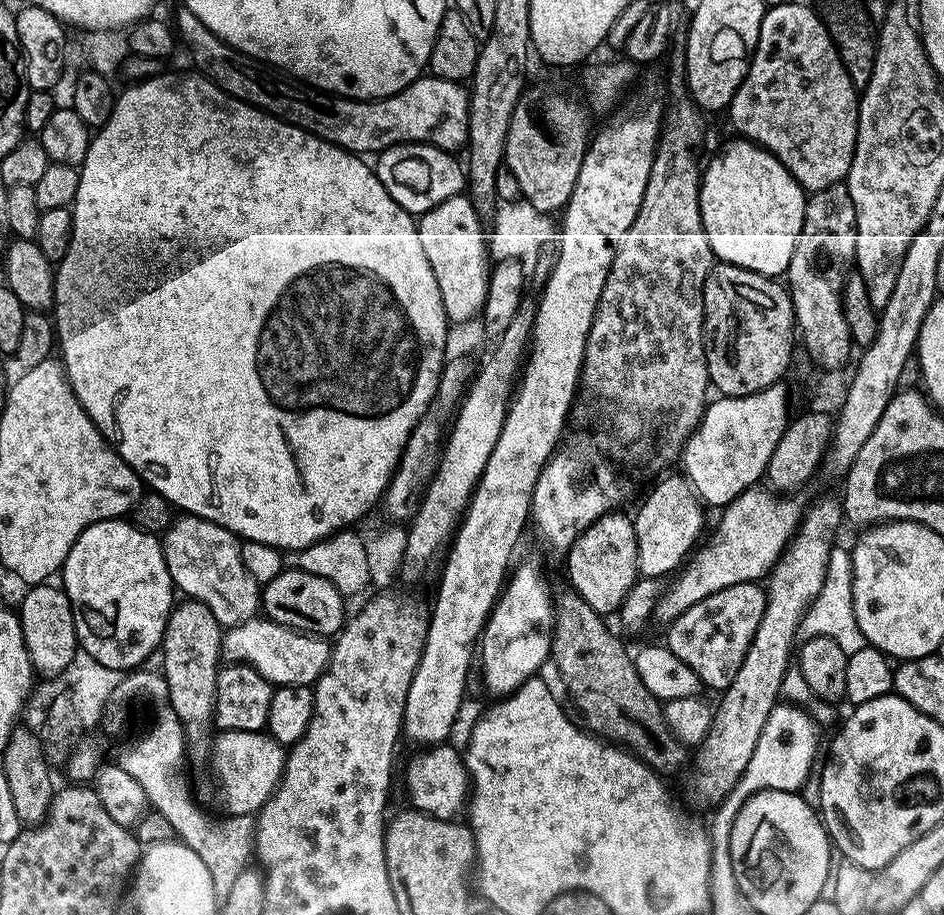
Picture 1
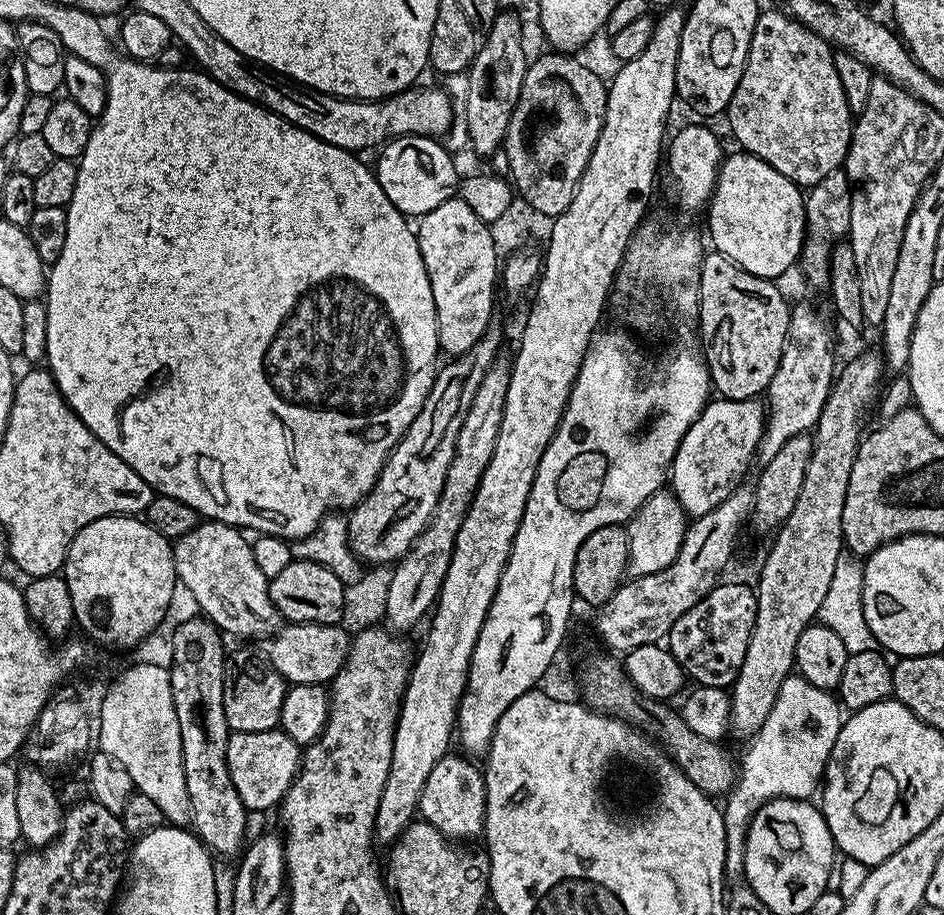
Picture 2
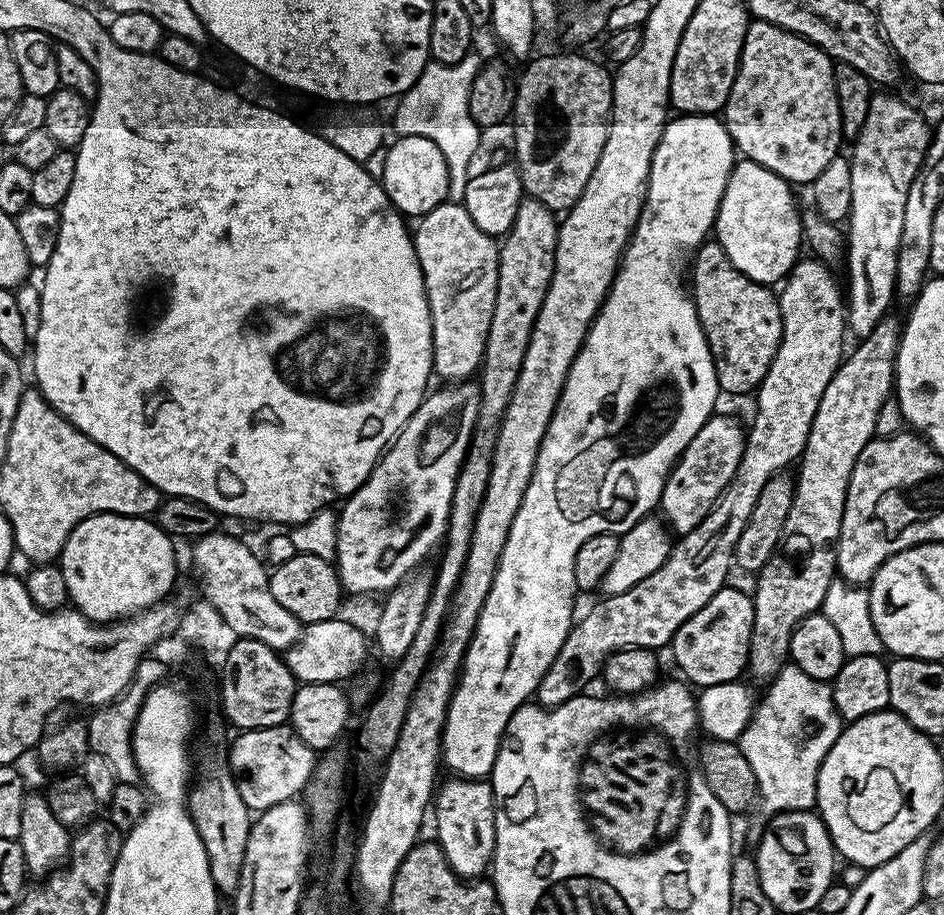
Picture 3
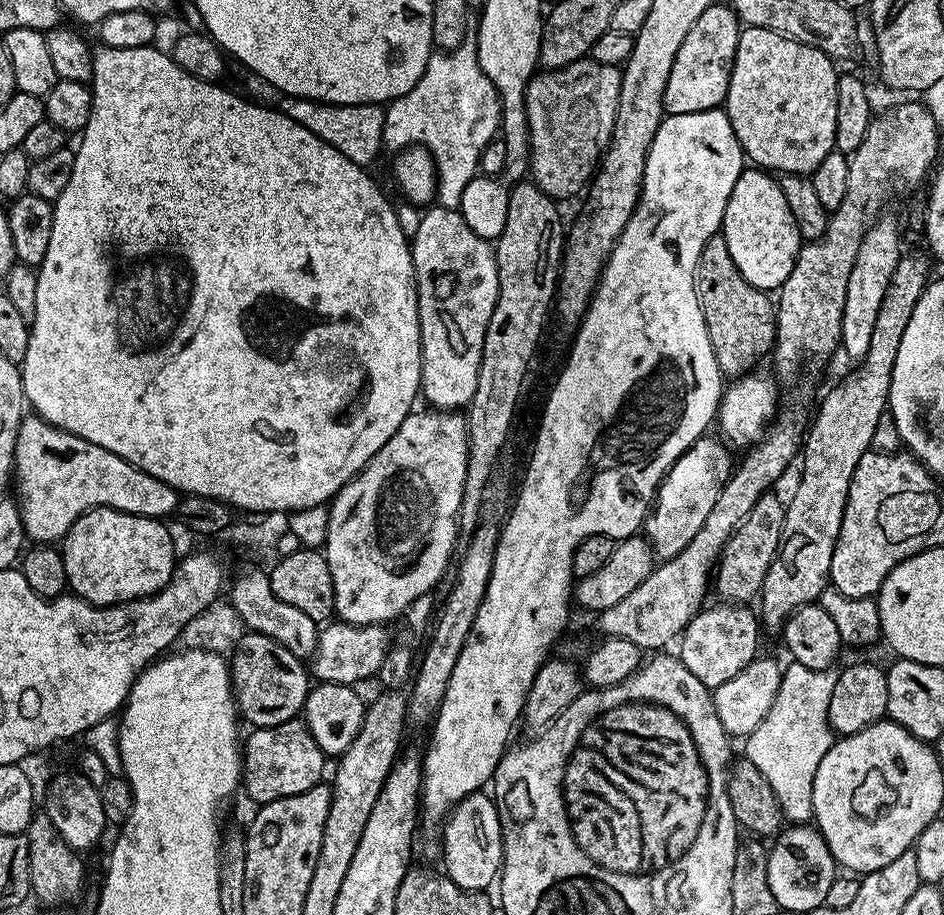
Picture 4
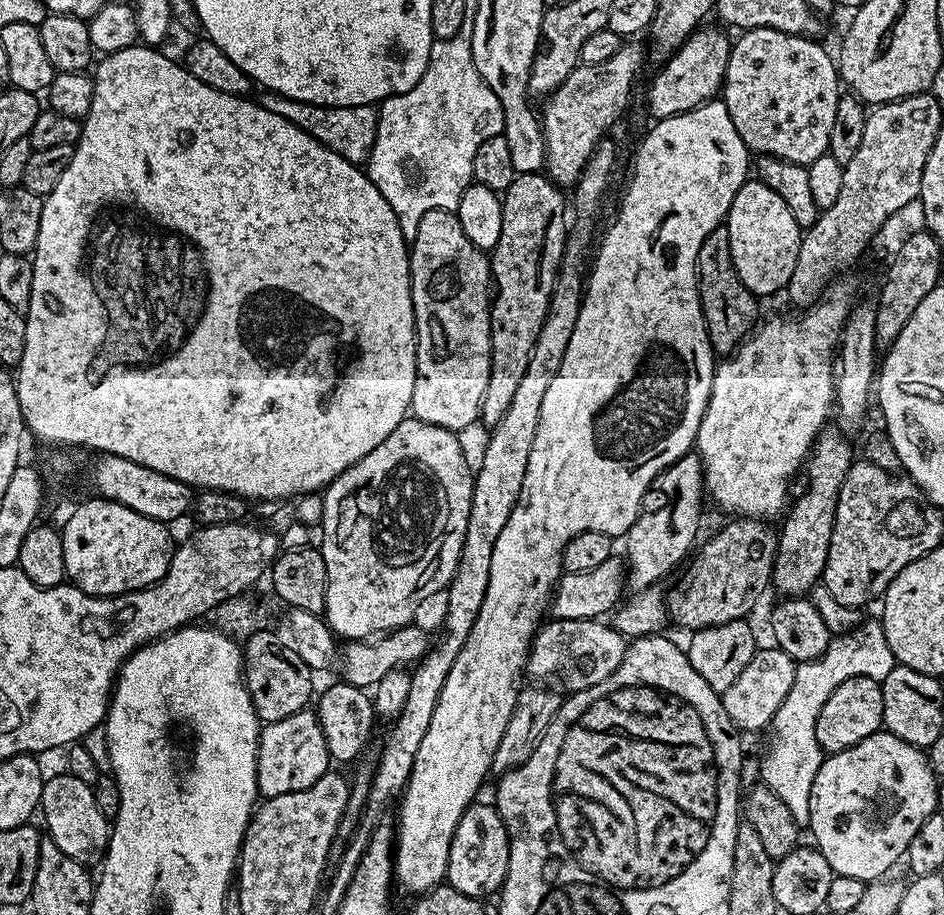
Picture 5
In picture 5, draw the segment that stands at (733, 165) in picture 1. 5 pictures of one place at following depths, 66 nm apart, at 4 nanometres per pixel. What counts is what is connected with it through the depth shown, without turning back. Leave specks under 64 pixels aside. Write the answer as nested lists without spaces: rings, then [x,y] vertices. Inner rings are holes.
[[[749,178],[734,194],[734,202],[728,211],[726,221],[730,238],[730,254],[738,278],[758,298],[772,296],[776,291],[787,289],[798,262],[798,250],[802,229],[790,215],[790,206],[770,190],[762,181]]]

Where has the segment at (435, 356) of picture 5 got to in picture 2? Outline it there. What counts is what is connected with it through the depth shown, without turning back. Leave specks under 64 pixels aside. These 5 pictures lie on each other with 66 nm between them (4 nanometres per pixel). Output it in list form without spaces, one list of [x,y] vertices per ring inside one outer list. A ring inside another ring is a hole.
[[[453,198],[435,203],[429,213],[419,217],[415,234],[422,262],[426,266],[426,274],[430,278],[430,290],[434,294],[434,310],[441,349],[445,353],[449,352],[449,357],[461,356],[463,352],[470,350],[470,346],[474,346],[474,342],[478,342],[478,338],[482,338],[486,326],[494,319],[492,295],[498,292],[498,257],[494,250],[491,230],[466,201]]]

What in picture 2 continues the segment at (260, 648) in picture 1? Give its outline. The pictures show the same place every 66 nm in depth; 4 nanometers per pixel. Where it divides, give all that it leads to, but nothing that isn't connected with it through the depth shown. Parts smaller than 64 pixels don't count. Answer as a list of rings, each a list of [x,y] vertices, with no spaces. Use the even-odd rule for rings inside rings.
[[[285,623],[275,634],[263,641],[263,655],[270,666],[289,685],[327,685],[342,670],[350,636],[340,624],[294,624]]]

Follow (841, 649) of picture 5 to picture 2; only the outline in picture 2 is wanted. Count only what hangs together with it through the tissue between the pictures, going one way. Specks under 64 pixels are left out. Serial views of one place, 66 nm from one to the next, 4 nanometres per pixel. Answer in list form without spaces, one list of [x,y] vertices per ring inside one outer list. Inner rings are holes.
[[[793,674],[782,682],[782,690],[778,690],[778,699],[766,722],[762,722],[760,729],[747,741],[744,761],[741,759],[738,764],[736,785],[722,804],[729,873],[741,871],[744,835],[752,815],[762,805],[772,800],[808,800],[811,792],[821,787],[824,770],[840,733],[840,712],[842,708],[837,697],[827,688],[806,682],[804,676]]]

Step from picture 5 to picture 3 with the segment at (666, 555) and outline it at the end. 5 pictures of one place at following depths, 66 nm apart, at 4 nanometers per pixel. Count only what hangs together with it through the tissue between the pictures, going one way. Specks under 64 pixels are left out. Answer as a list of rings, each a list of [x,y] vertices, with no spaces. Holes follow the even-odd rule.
[[[713,414],[704,423],[702,430],[694,434],[690,446],[686,446],[668,473],[668,481],[664,483],[658,508],[664,511],[663,519],[673,533],[683,534],[694,530],[694,526],[698,526],[698,522],[702,522],[702,518],[706,518],[706,514],[716,505],[738,470],[738,462],[744,453],[746,428],[734,417],[720,415]]]

